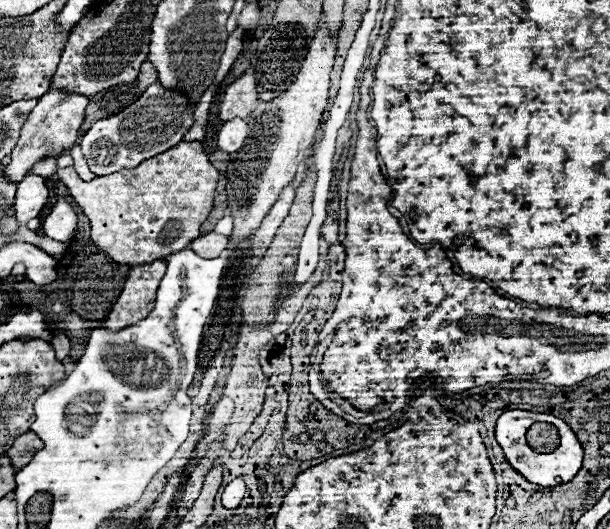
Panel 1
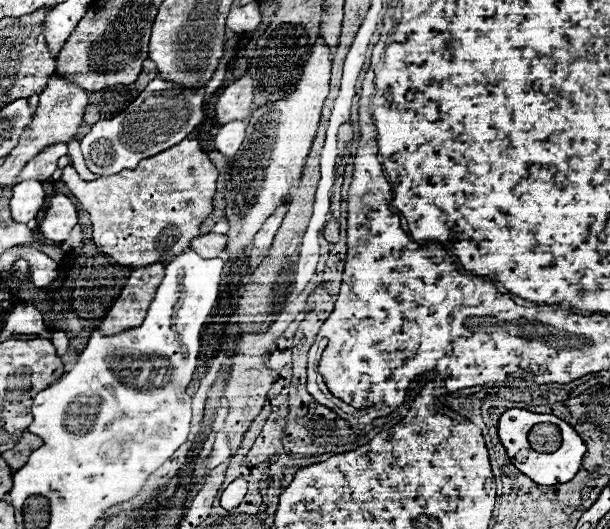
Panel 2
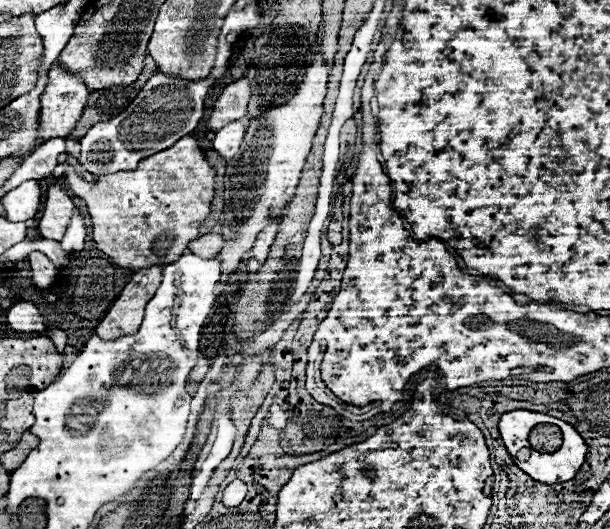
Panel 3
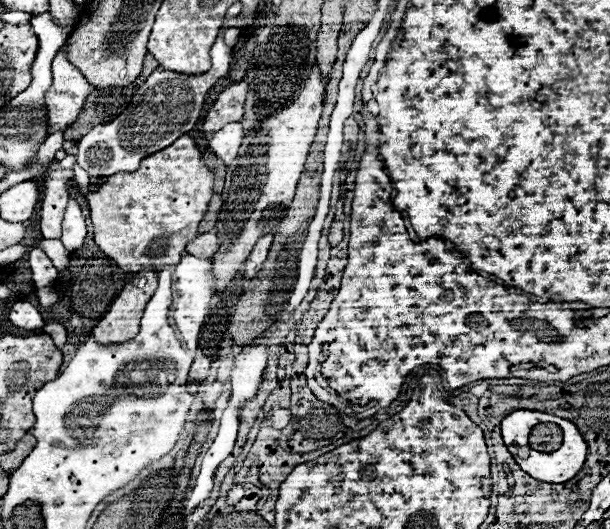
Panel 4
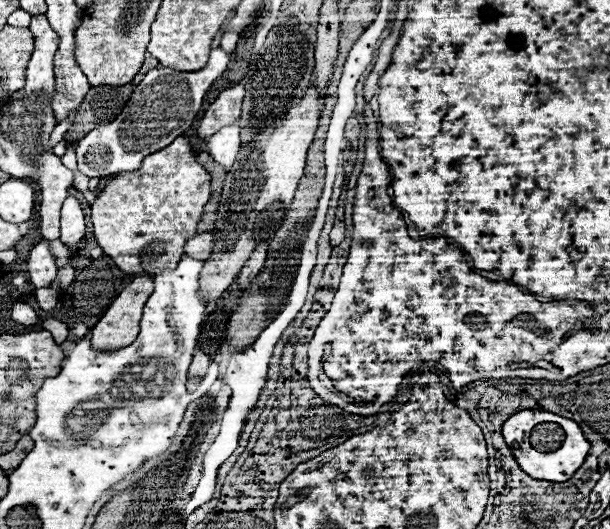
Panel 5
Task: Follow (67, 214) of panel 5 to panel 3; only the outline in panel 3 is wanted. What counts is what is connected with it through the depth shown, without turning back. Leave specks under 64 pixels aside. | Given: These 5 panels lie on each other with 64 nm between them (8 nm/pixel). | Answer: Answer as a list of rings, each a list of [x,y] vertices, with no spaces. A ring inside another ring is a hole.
[[[74,208],[72,220],[70,220],[66,234],[62,238],[62,248],[66,252],[78,252],[84,248],[84,238],[86,238],[86,226],[82,222],[82,216],[78,214],[78,208]]]

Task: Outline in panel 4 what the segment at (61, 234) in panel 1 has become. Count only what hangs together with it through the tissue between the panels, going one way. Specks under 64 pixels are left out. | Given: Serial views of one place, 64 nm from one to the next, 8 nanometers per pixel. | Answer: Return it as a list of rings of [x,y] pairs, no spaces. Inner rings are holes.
[[[52,160],[44,172],[44,200],[40,210],[40,230],[44,238],[60,238],[60,224],[68,204],[68,186],[74,178],[72,170],[60,168],[60,162]]]

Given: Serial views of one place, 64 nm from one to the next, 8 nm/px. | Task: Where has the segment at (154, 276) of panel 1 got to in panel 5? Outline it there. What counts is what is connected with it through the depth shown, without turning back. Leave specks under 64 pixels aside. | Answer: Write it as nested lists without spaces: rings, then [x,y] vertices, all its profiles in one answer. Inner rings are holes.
[[[140,274],[136,276],[118,296],[116,300],[108,306],[108,310],[104,312],[104,316],[100,318],[100,322],[90,330],[90,340],[92,340],[92,348],[94,350],[120,350],[122,346],[130,346],[136,336],[138,336],[138,322],[142,318],[142,308],[148,302],[150,294],[154,290],[154,282],[152,276],[148,274]]]

